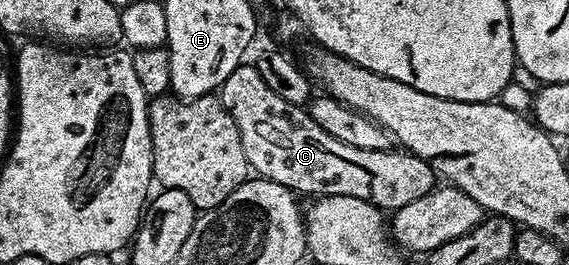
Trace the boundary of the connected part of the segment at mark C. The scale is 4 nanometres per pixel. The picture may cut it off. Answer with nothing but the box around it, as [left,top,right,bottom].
[219,62,435,210]

